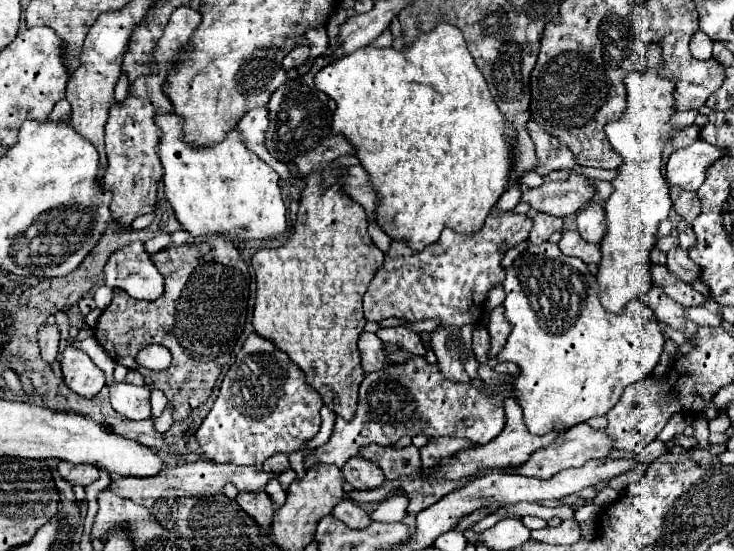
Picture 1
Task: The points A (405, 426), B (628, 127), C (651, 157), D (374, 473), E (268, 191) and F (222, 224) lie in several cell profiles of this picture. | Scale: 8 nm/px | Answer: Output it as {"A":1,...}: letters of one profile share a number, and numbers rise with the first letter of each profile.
{"A":1,"B":2,"C":2,"D":3,"E":4,"F":4}

